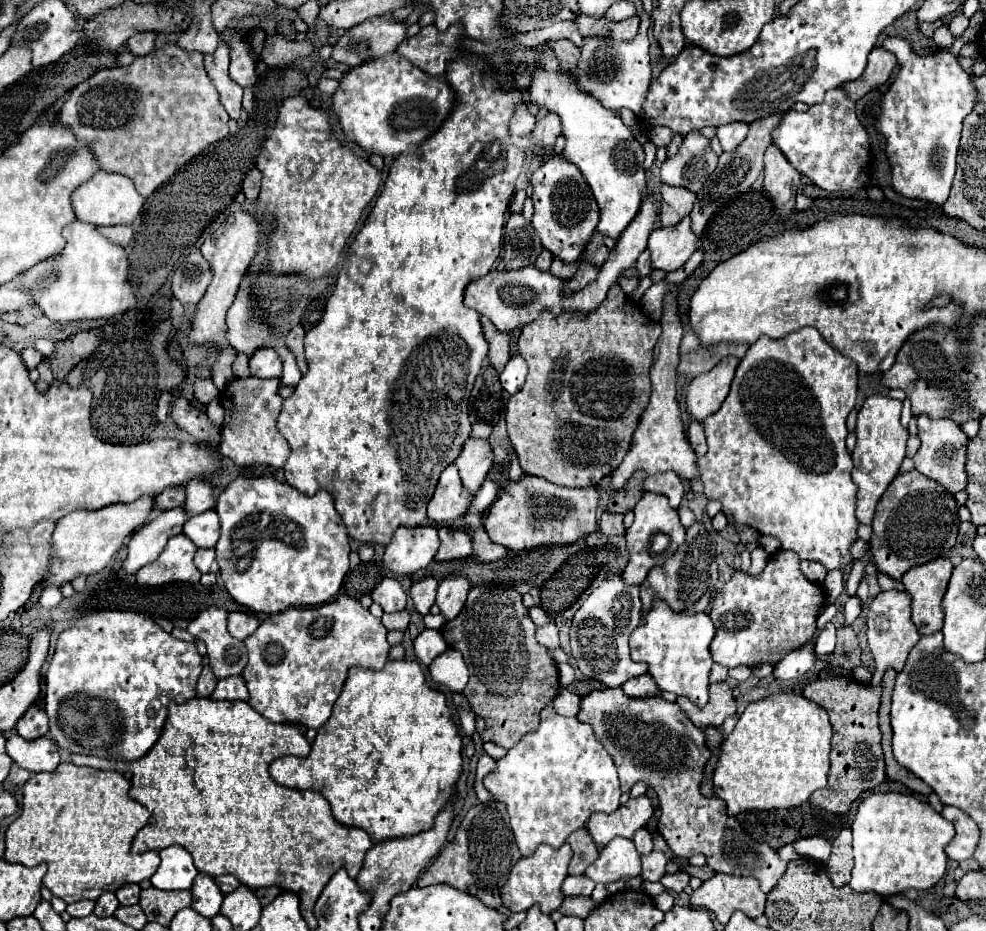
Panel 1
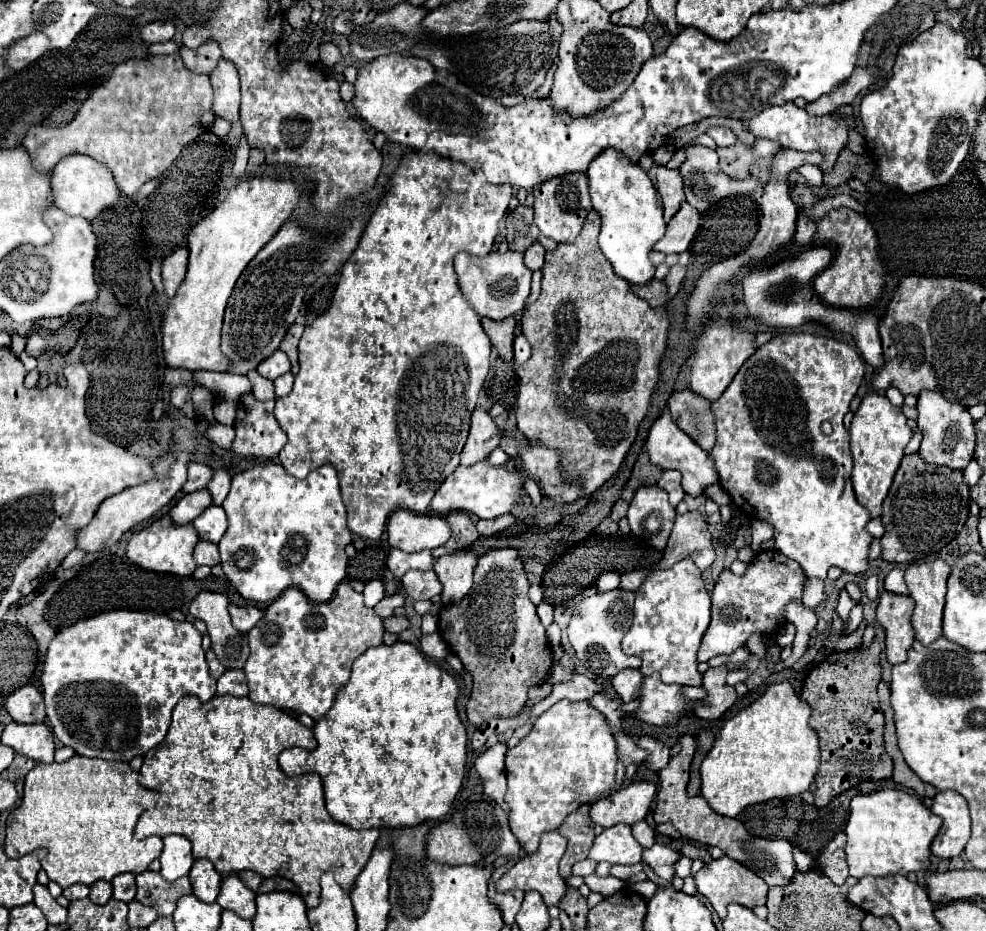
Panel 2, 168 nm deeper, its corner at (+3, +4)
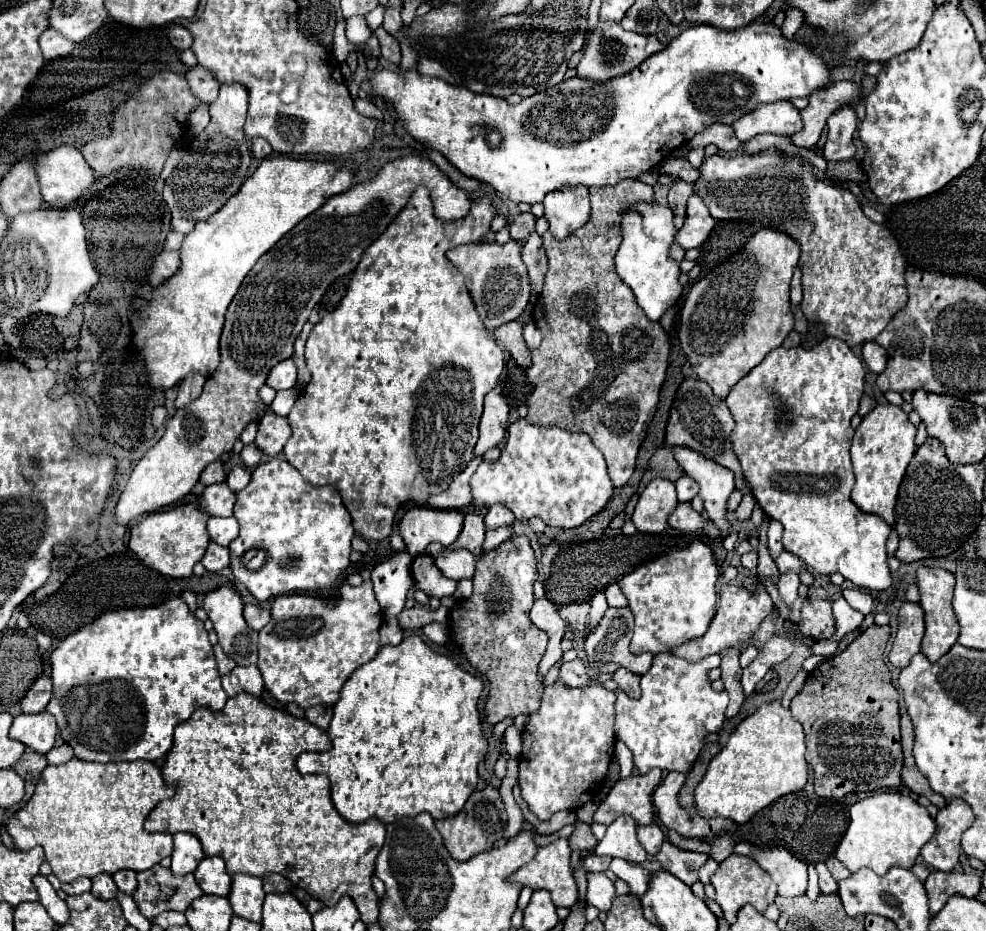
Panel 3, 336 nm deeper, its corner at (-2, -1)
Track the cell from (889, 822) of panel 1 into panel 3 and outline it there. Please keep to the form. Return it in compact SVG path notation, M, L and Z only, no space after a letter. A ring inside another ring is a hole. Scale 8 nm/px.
M874 793L850 807L850 823L836 849L836 857L852 873L860 867L870 867L878 875L884 875L894 865L910 869L916 863L922 845L932 839L934 831L934 819L910 795Z

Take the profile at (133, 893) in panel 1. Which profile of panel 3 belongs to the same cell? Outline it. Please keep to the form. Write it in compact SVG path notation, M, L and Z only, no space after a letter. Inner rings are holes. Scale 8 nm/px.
M124 869L124 871L118 871L112 875L118 889L132 895L134 893L134 887L136 887L136 871L130 871L130 869Z

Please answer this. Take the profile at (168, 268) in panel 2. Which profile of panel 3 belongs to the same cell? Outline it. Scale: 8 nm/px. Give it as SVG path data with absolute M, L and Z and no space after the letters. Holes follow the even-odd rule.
M160 251L154 259L154 265L152 265L152 271L148 275L148 283L152 287L160 285L162 281L166 281L170 275L174 275L180 267L180 257L178 257L178 251Z

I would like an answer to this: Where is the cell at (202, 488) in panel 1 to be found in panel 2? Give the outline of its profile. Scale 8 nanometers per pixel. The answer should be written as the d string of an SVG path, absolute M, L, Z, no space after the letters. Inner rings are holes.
M215 470L213 472L213 478L209 480L207 484L207 490L213 498L213 504L223 504L227 492L229 492L229 484L231 484L231 476L225 472L225 470Z

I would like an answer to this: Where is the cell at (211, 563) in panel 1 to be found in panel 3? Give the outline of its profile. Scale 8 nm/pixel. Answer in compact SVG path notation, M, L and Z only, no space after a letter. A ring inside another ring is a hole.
M210 543L204 557L202 557L202 565L206 567L206 571L220 571L220 569L228 567L228 563L230 563L228 547L222 547L218 543Z

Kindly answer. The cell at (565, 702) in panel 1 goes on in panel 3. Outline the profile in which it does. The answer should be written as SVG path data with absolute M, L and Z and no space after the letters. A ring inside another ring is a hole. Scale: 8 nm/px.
M694 539L688 547L682 549L670 549L668 553L642 563L638 571L630 571L630 575L624 575L618 585L622 587L624 597L628 599L628 607L634 615L634 637L630 641L632 653L668 653L672 647L686 643L690 639L702 637L710 625L710 619L716 613L716 581L718 581L718 567L712 559L710 547Z

